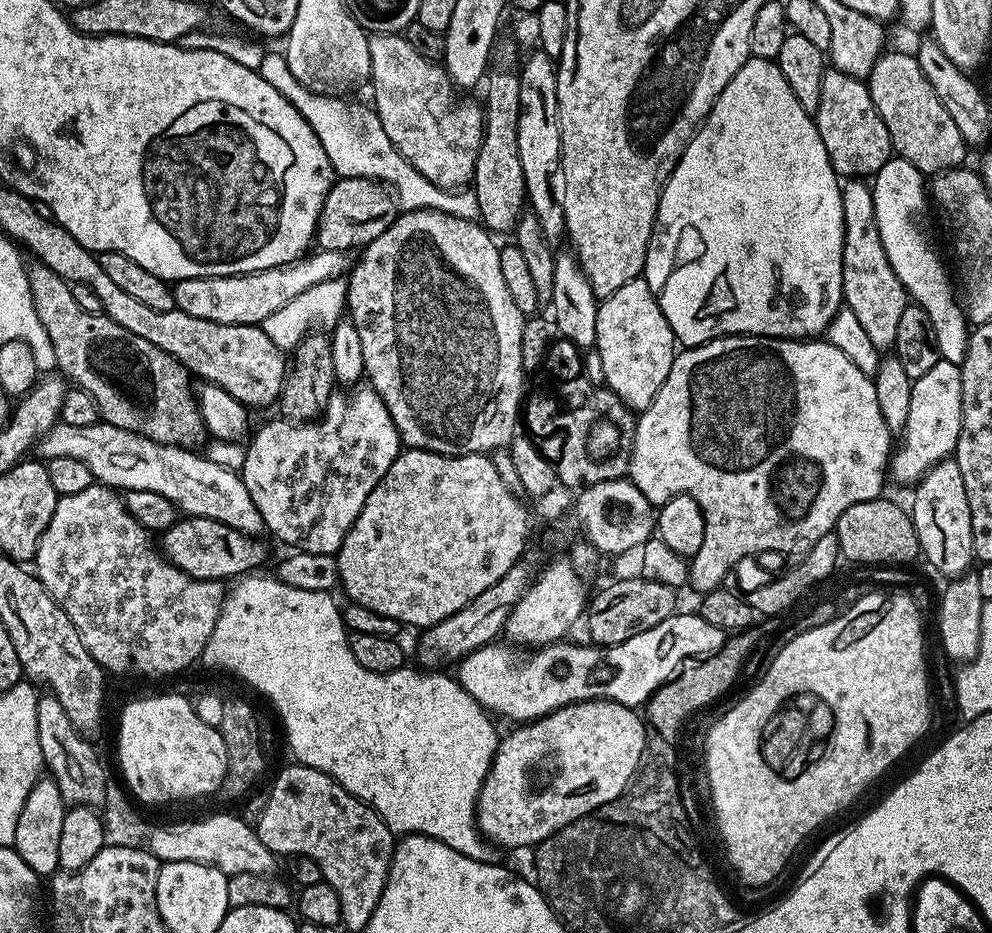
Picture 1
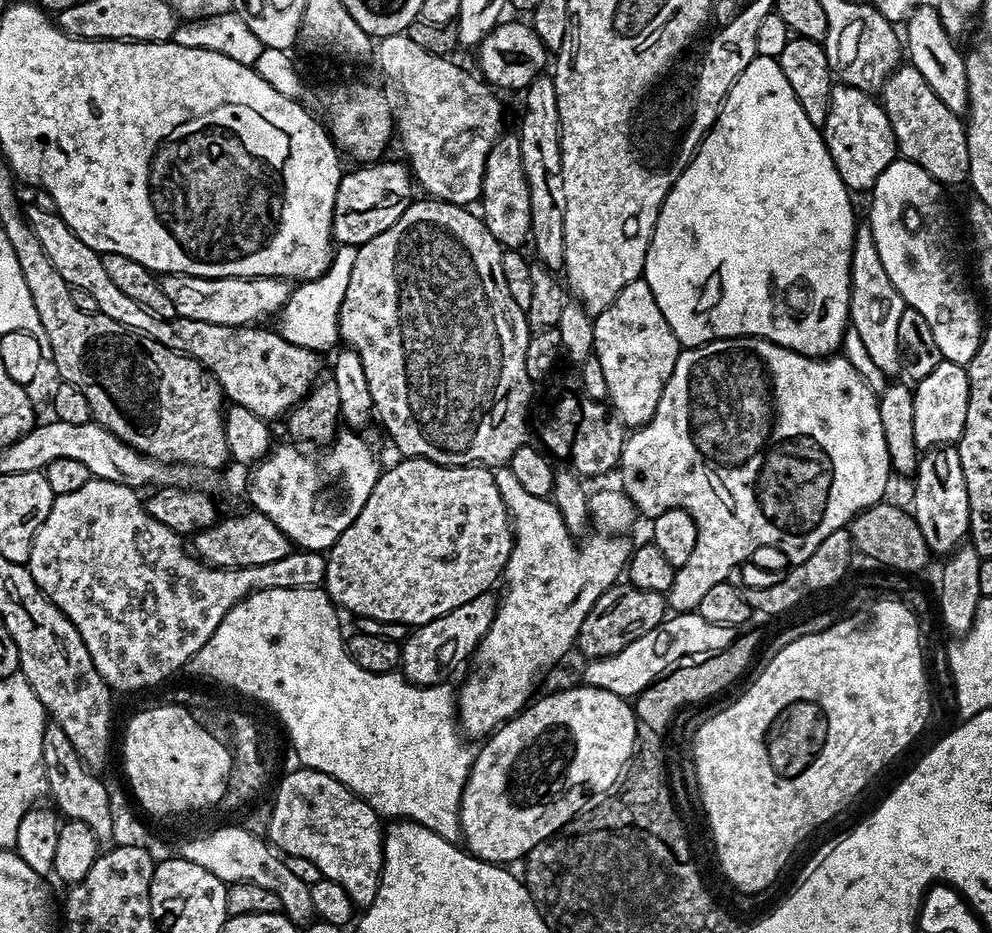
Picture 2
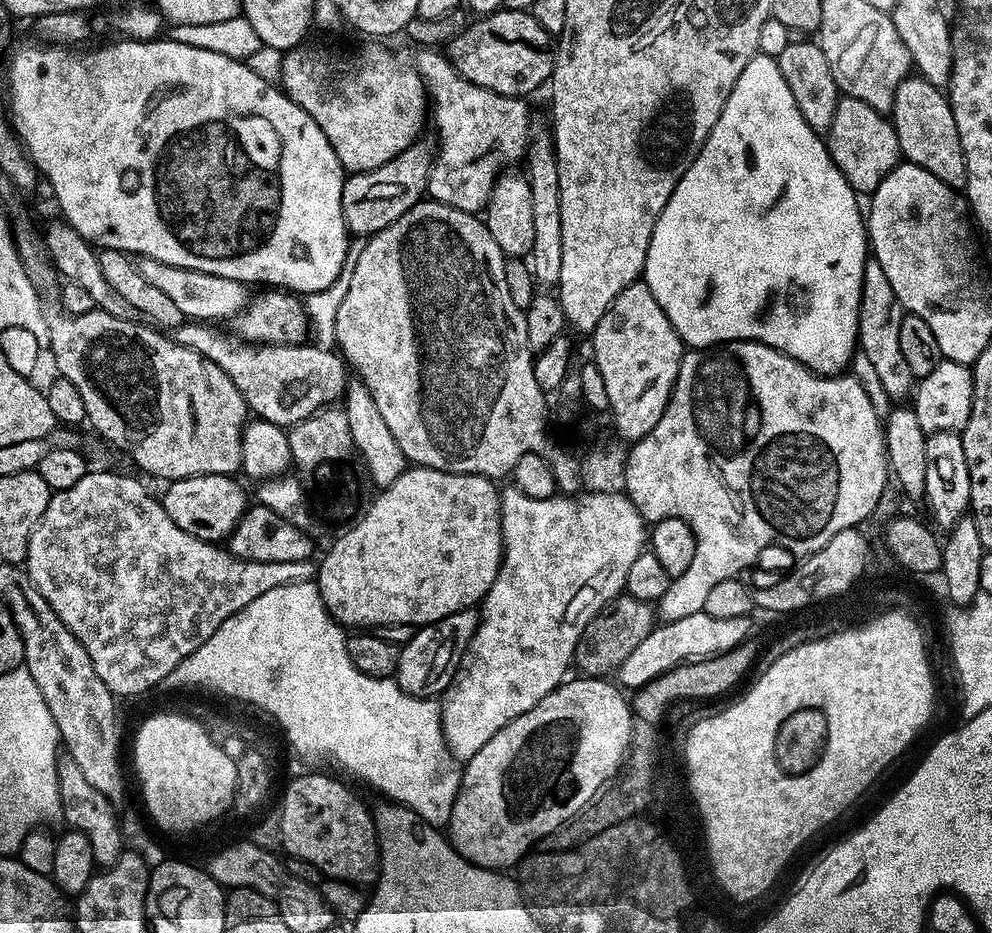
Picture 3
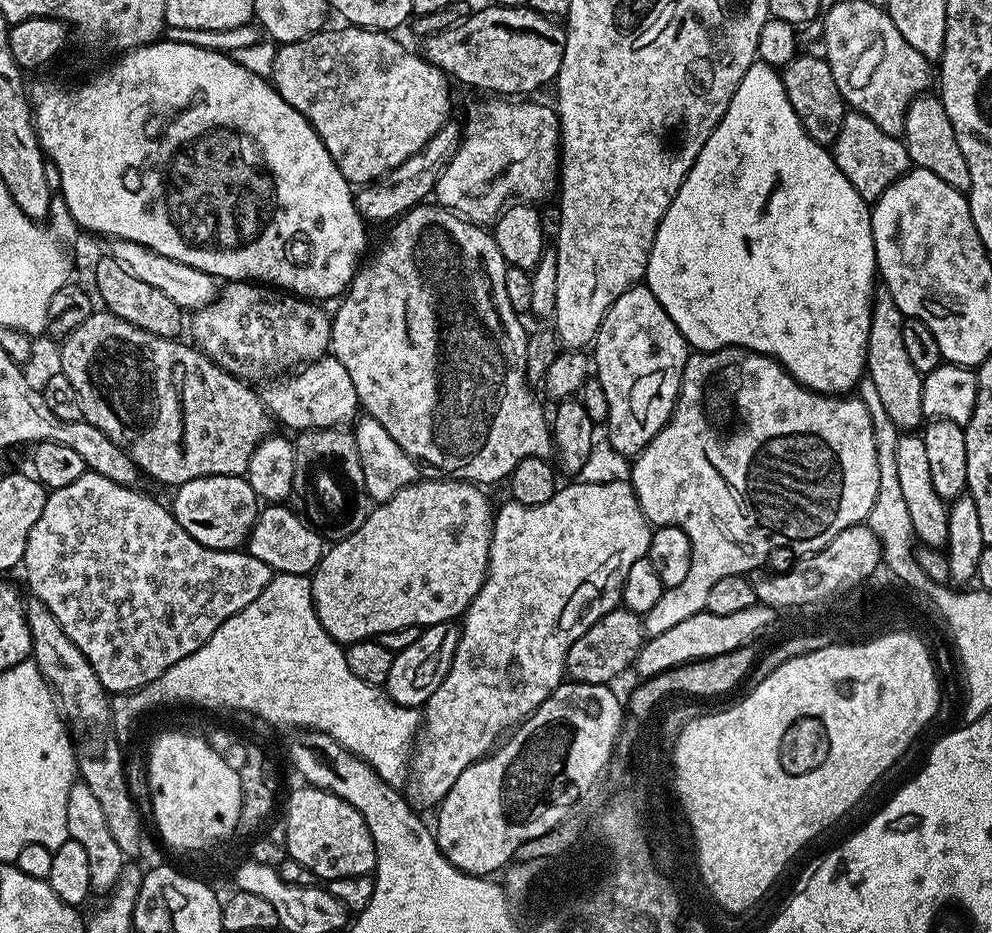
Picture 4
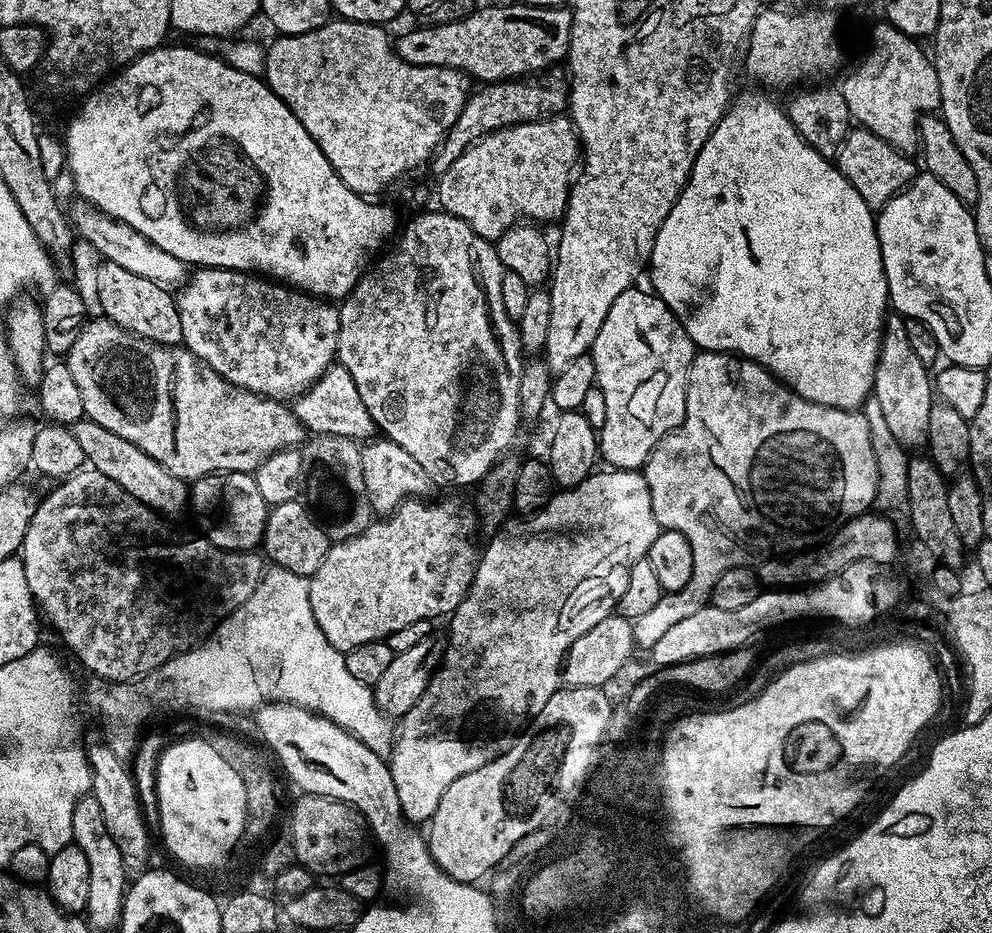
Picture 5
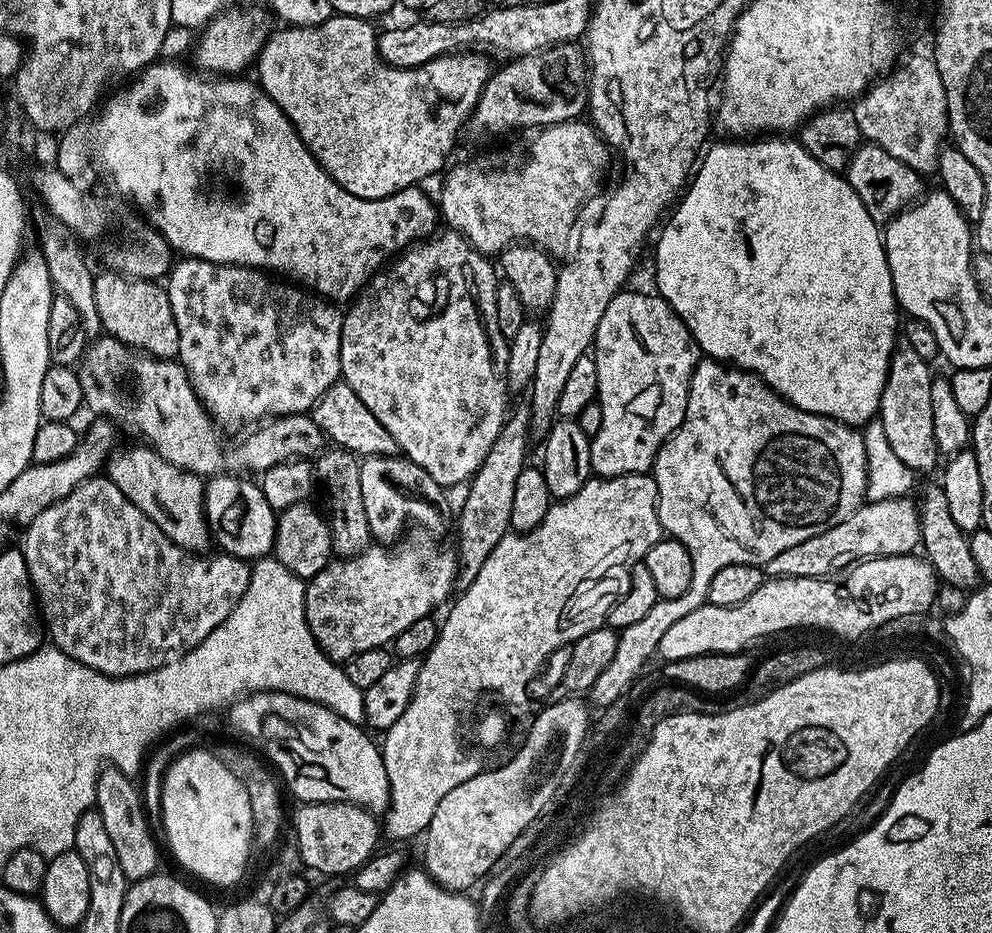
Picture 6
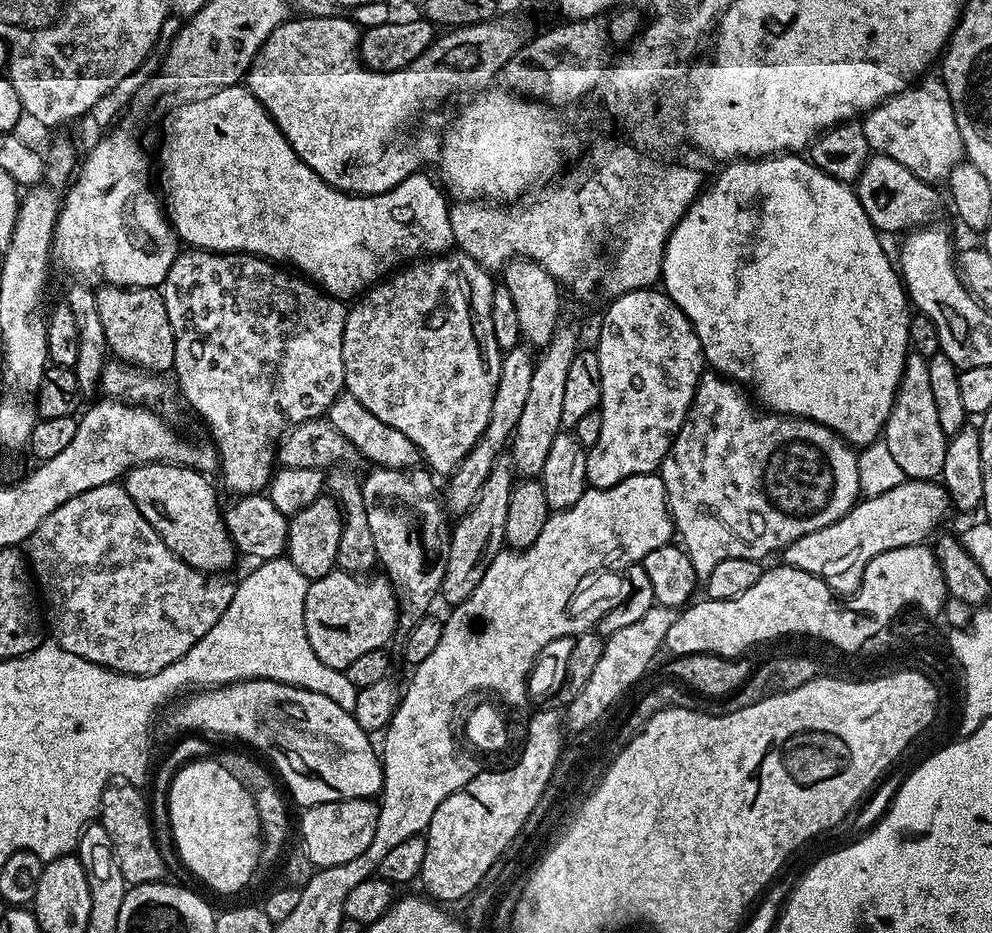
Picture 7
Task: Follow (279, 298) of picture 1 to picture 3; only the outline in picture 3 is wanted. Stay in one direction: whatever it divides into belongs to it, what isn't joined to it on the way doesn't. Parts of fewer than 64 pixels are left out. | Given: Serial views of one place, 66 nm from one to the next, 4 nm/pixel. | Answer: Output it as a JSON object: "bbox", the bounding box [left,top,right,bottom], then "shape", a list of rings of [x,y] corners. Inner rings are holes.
{"bbox":[139,259,249,322],"shape":[[[141,259],[139,265],[142,270],[142,278],[147,278],[157,290],[163,290],[178,306],[178,310],[182,310],[182,314],[189,321],[224,322],[237,316],[248,305],[249,289],[236,280],[206,274],[198,270],[190,270],[189,268],[170,266],[166,262],[158,262],[157,260]]]}

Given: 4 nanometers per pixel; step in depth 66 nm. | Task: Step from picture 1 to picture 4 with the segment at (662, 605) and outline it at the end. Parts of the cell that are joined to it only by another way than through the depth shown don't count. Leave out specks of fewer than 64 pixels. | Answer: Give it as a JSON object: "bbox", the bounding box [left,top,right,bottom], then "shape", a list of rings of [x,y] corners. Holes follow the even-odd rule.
{"bbox":[564,606,644,685],"shape":[[[617,606],[608,611],[574,646],[570,646],[570,654],[566,654],[564,667],[567,675],[578,684],[611,685],[624,671],[631,669],[636,663],[636,655],[644,647],[644,621],[630,609]]]}

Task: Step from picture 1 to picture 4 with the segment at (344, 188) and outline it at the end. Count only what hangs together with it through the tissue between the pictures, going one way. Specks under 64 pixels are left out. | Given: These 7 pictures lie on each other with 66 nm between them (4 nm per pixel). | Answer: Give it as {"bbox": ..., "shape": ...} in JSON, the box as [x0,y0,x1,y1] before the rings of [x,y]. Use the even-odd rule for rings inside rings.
{"bbox":[355,122,462,222],"shape":[[[455,122],[444,124],[442,130],[438,130],[438,134],[434,134],[434,138],[430,138],[430,142],[426,142],[426,146],[418,150],[418,154],[406,158],[402,166],[390,170],[381,180],[374,180],[371,184],[363,185],[355,193],[356,208],[360,211],[360,215],[368,222],[373,222],[372,220],[392,222],[417,204],[425,203],[435,193],[438,178],[444,167],[454,158],[461,139],[462,128],[459,123],[457,125]]]}

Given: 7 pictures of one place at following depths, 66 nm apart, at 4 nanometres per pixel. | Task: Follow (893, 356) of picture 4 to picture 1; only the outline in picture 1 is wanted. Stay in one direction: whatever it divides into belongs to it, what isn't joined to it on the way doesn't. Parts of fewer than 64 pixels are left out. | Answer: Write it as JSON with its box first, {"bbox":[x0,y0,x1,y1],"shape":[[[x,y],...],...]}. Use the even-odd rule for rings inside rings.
{"bbox":[841,178,910,350],"shape":[[[848,178],[841,183],[842,218],[844,219],[844,245],[842,246],[842,290],[844,304],[854,310],[858,322],[866,330],[870,342],[881,350],[892,348],[894,334],[898,334],[898,321],[902,310],[910,303],[910,297],[902,286],[890,258],[886,258],[886,246],[882,246],[882,234],[878,234],[878,218],[874,210],[872,189],[863,179]]]}

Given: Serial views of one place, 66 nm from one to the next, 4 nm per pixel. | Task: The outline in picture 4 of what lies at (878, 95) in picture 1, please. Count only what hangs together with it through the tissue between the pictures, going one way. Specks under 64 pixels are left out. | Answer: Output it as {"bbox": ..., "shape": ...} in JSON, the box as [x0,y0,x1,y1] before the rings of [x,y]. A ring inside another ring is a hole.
{"bbox":[902,94,970,193],"shape":[[[921,94],[909,104],[908,113],[904,116],[902,139],[908,145],[908,156],[915,167],[930,170],[934,174],[938,174],[938,178],[942,178],[942,182],[954,186],[954,190],[967,193],[970,188],[970,166],[966,166],[966,158],[962,158],[962,150],[958,150],[958,138],[954,138],[954,126],[950,126],[950,117],[946,115],[939,95]]]}

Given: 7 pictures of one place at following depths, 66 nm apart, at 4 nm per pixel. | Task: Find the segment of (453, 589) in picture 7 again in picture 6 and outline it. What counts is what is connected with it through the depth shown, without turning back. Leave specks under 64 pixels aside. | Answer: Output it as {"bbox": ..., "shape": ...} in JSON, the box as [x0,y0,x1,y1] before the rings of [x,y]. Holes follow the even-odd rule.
{"bbox":[456,402,532,590],"shape":[[[524,402],[511,409],[510,415],[505,419],[498,438],[494,438],[494,446],[490,446],[490,454],[482,462],[482,466],[471,480],[467,481],[468,493],[464,496],[464,505],[460,508],[460,521],[456,524],[456,588],[463,590],[478,578],[486,558],[502,542],[504,536],[509,535],[512,523],[510,510],[514,503],[514,485],[518,474],[526,467],[524,460],[528,456],[528,436],[532,427],[532,406]]]}

